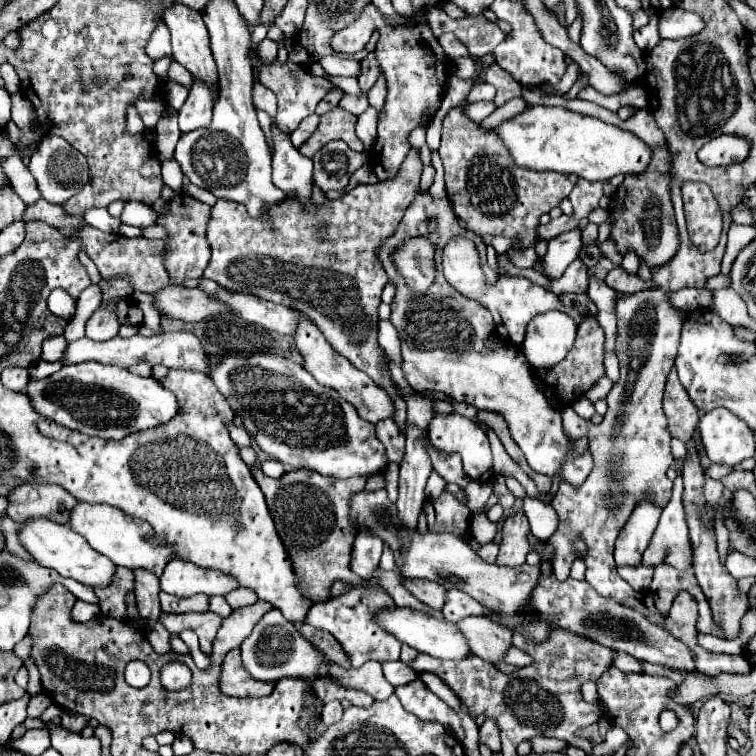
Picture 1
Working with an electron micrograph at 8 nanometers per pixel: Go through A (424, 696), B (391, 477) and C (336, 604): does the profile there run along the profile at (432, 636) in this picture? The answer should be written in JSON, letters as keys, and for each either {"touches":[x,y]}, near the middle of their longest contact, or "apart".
{"A":"apart","B":"apart","C":{"touches":[384,628]}}

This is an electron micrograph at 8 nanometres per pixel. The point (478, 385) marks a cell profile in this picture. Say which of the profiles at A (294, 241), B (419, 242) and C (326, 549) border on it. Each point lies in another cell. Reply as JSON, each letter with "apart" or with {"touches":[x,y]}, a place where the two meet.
{"A":{"touches":[391,235]},"B":{"touches":[400,275]},"C":"apart"}

